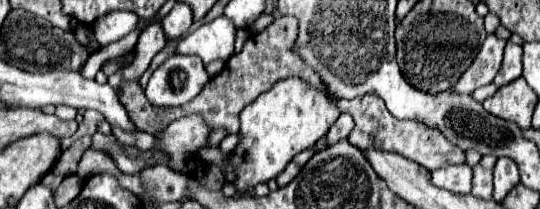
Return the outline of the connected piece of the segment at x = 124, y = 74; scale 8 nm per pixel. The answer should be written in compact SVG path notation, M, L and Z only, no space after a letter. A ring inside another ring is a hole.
M160 21L152 23L138 39L138 45L134 49L134 61L130 63L130 67L118 69L114 75L110 75L108 83L118 91L122 81L130 81L130 79L138 79L150 65L152 57L166 45L166 39L162 37L162 27Z

